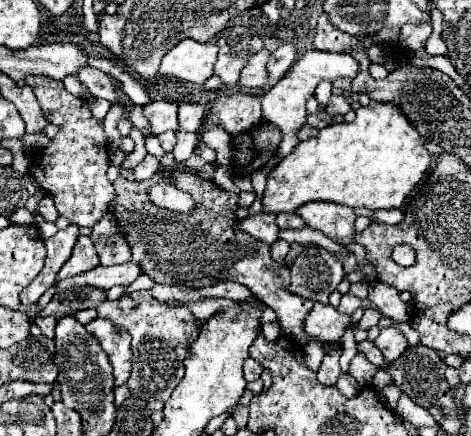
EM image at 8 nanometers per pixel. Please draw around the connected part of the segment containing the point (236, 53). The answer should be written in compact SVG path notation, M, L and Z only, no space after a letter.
M226 27L218 35L218 61L214 63L214 73L226 85L234 85L240 81L240 71L248 63L248 57L256 55L264 43L260 35L252 33L252 29L244 27Z

